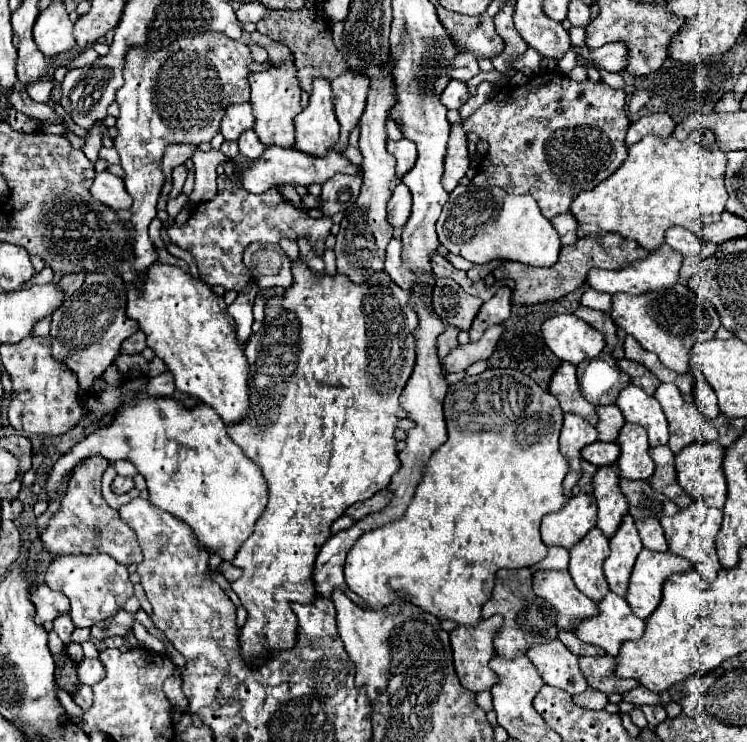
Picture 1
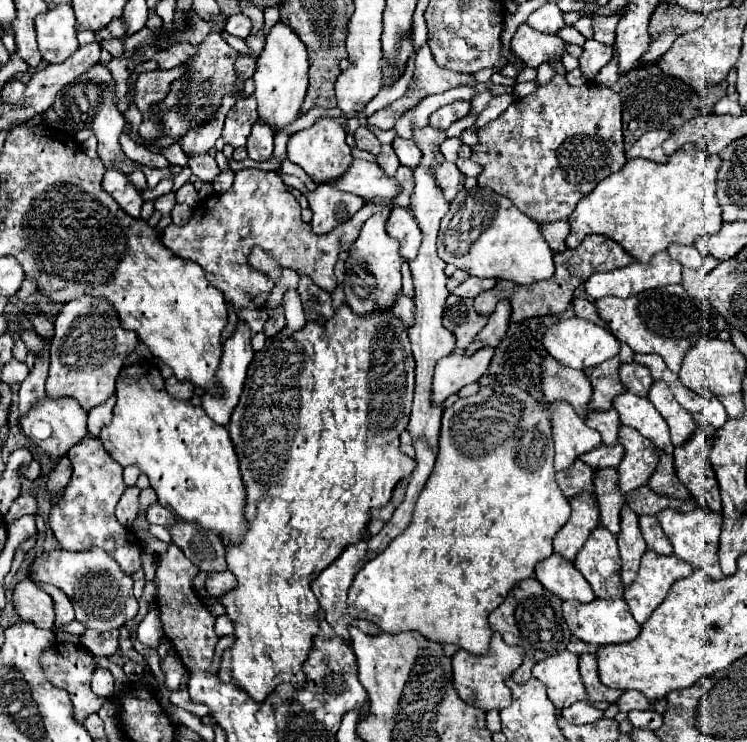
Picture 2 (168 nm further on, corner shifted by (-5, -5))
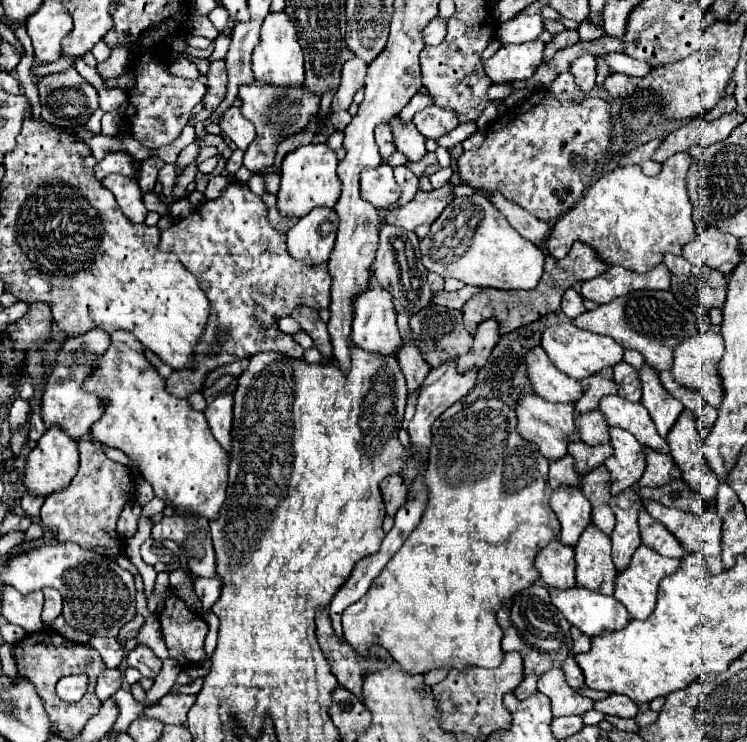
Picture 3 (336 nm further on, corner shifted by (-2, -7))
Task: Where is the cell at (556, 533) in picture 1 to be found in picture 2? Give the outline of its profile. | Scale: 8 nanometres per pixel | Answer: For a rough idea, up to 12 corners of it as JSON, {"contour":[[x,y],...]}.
{"contour":[[593,494],[569,500],[571,516],[553,540],[573,560],[599,524]]}

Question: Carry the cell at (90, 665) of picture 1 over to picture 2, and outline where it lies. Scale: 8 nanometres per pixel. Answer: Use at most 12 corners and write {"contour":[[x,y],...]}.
{"contour":[[97,668],[91,688],[97,696],[109,698],[115,682],[109,670]]}

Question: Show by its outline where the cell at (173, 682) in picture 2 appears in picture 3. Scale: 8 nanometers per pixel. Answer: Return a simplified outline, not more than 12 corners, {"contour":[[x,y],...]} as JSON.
{"contour":[[136,646],[126,656],[130,668],[156,678],[162,660],[148,646]]}

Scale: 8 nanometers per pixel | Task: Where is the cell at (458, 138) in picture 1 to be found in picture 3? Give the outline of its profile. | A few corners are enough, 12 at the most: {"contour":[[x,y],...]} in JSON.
{"contour":[[454,184],[422,192],[390,224],[414,230],[432,224],[452,202]]}

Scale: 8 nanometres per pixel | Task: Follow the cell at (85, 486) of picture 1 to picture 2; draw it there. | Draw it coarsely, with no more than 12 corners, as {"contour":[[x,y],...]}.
{"contour":[[101,440],[69,450],[49,524],[65,550],[103,548],[127,574],[141,544],[115,518],[123,466]]}

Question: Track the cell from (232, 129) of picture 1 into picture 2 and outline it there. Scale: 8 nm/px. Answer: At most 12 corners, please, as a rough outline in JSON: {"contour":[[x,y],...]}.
{"contour":[[241,98],[227,114],[223,140],[245,146],[257,122],[255,98]]}

